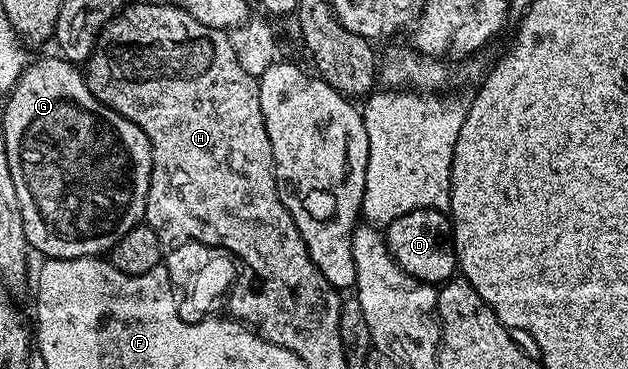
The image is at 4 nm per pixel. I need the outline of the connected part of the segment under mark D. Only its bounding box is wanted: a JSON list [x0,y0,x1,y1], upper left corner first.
[386,208,458,286]

